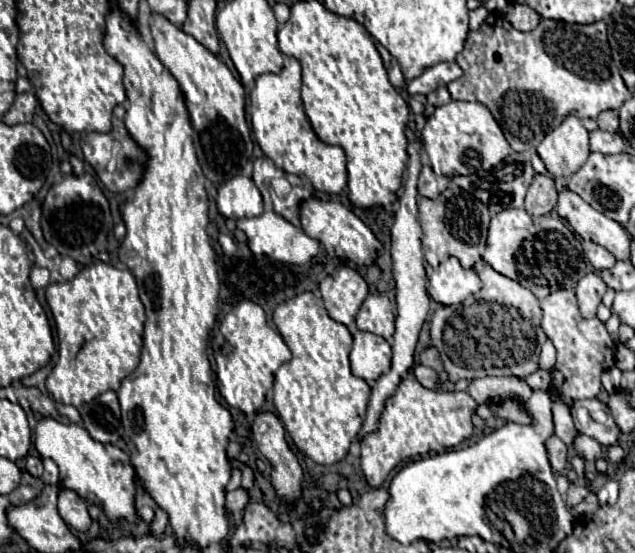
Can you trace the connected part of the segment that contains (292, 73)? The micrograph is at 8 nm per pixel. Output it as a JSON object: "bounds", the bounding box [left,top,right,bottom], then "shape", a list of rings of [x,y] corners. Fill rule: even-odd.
{"bounds":[251,58,347,194],"shape":[[[289,58],[279,74],[261,74],[257,78],[251,90],[251,126],[263,154],[271,158],[277,168],[311,182],[317,192],[339,194],[347,186],[345,152],[339,146],[321,142],[303,110],[301,66],[295,58]]]}

